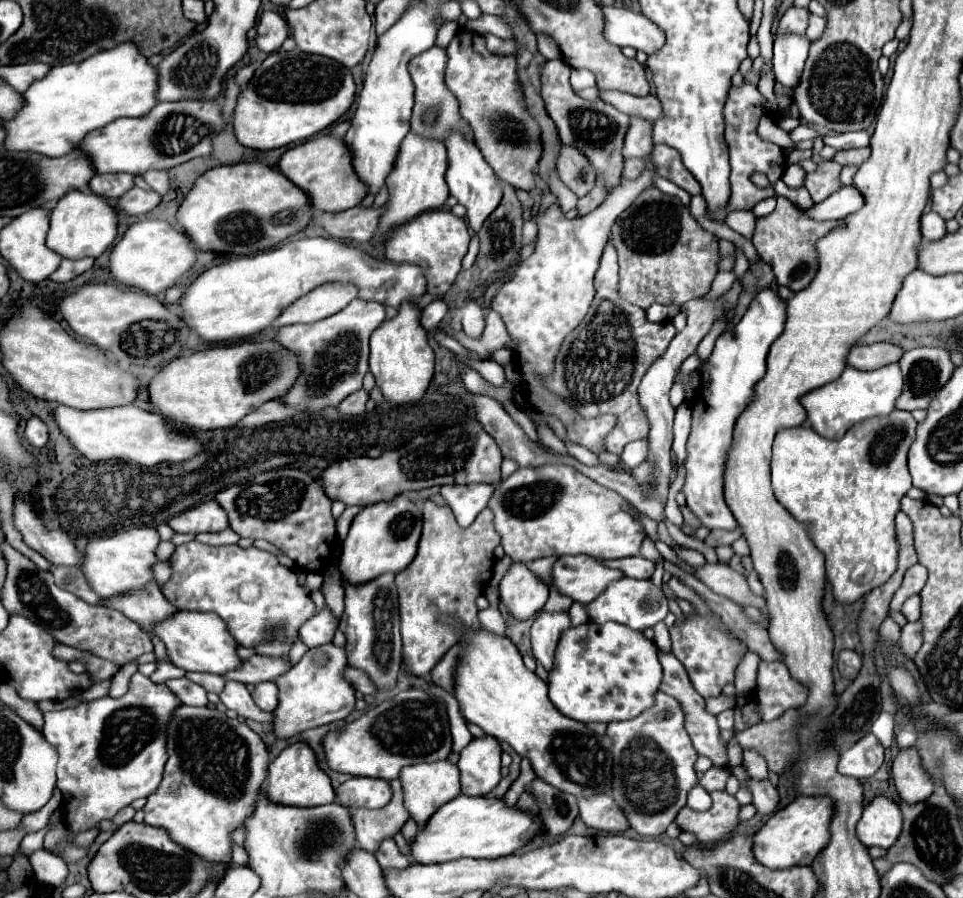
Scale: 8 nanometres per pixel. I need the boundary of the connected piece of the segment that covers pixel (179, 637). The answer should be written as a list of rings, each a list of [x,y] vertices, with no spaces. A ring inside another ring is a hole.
[[[176,611],[168,621],[154,627],[154,633],[164,641],[170,661],[184,671],[226,675],[238,665],[242,659],[238,657],[238,643],[230,633],[226,633],[226,623],[216,613],[198,613],[198,611]]]

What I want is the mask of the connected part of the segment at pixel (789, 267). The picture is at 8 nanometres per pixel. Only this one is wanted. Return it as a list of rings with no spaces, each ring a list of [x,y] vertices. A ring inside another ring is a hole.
[[[778,197],[776,209],[766,217],[756,219],[752,243],[758,255],[772,265],[776,283],[792,289],[792,293],[798,293],[806,289],[806,285],[810,285],[814,273],[818,271],[818,253],[814,249],[816,241],[838,225],[842,225],[842,221],[814,221],[812,217],[806,217],[806,211],[798,209],[792,201],[788,201],[786,197]]]

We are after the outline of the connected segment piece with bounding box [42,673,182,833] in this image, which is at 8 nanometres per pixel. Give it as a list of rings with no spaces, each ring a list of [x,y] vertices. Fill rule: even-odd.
[[[134,673],[128,685],[128,693],[112,699],[102,697],[92,703],[80,703],[72,709],[48,711],[44,713],[42,735],[58,747],[58,781],[56,787],[62,791],[62,809],[64,823],[70,831],[86,831],[96,829],[98,821],[112,819],[122,807],[130,805],[138,797],[148,797],[156,791],[162,781],[162,771],[168,759],[166,753],[166,725],[174,709],[182,705],[166,685],[156,685],[142,673]]]

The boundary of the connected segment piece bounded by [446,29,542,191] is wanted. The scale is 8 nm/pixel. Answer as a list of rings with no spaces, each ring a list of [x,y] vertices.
[[[460,29],[456,33],[446,53],[446,87],[458,99],[460,113],[472,127],[474,143],[478,145],[498,179],[510,183],[512,187],[532,191],[532,169],[540,159],[542,145],[540,129],[528,115],[522,99],[522,89],[516,81],[516,59],[490,53],[484,45],[484,39],[468,29]]]

